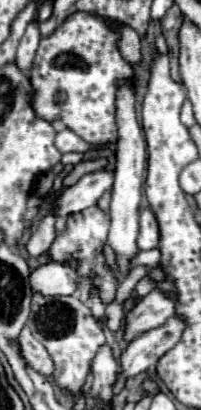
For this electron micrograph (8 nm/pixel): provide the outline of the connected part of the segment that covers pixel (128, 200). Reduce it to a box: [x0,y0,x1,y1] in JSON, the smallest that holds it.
[108,81,146,275]

